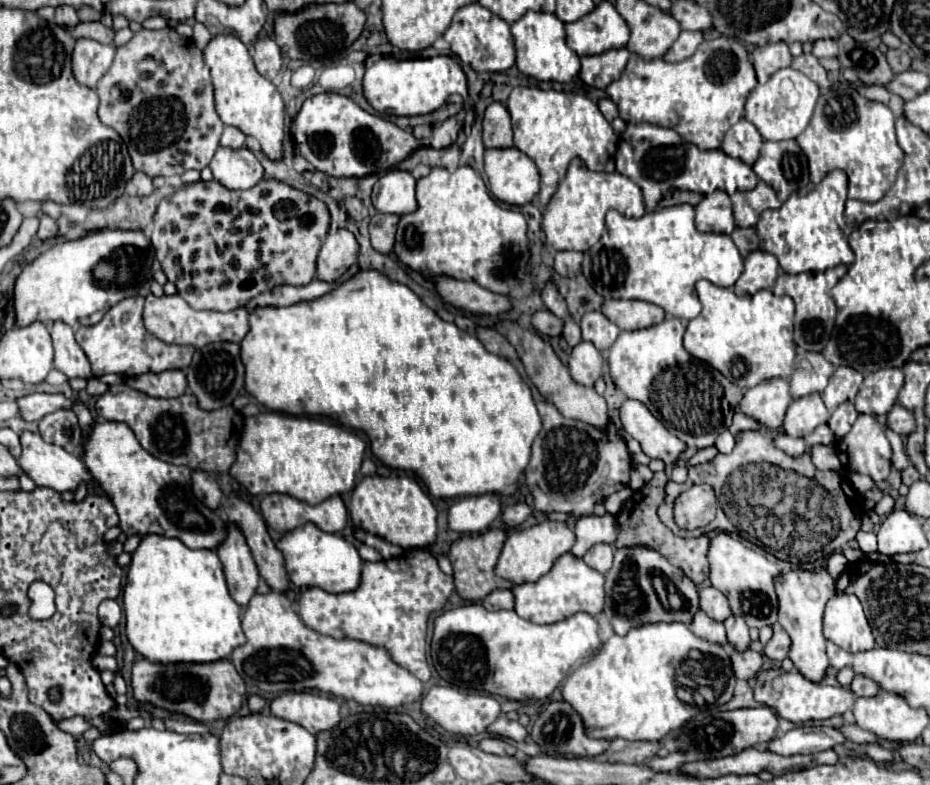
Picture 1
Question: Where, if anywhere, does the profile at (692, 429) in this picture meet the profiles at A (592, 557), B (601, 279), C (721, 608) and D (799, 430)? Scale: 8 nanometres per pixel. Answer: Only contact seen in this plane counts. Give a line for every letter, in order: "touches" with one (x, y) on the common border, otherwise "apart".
A: apart
B: touches (677, 318)
C: apart
D: apart

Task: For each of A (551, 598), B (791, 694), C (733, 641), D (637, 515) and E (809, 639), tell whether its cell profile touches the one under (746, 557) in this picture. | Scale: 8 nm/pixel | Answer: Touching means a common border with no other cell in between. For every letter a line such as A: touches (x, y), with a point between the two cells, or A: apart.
A: apart
B: apart
C: touches (742, 618)
D: touches (708, 560)
E: touches (776, 591)

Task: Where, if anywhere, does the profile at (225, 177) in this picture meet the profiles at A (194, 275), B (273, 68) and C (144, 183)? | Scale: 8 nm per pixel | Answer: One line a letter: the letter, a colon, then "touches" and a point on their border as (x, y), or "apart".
A: touches (239, 188)
B: apart
C: apart

